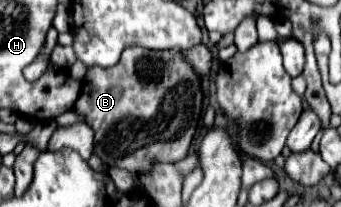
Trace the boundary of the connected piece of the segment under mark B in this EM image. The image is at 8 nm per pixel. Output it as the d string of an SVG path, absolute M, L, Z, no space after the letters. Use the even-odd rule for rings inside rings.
M133 45L133 47L127 47L121 53L121 59L119 59L117 65L113 65L109 69L91 67L87 71L87 75L83 79L81 95L79 95L73 111L79 113L85 119L85 123L95 131L95 155L99 155L107 167L119 167L119 169L131 171L135 175L143 175L143 173L149 173L153 169L153 165L157 165L157 163L177 163L177 161L181 161L181 159L187 157L191 139L193 139L195 129L197 129L197 121L199 121L199 115L201 115L201 83L199 83L197 73L193 71L193 67L189 67L189 63L185 63L181 59L181 53L177 53L177 51L149 51L145 47Z

